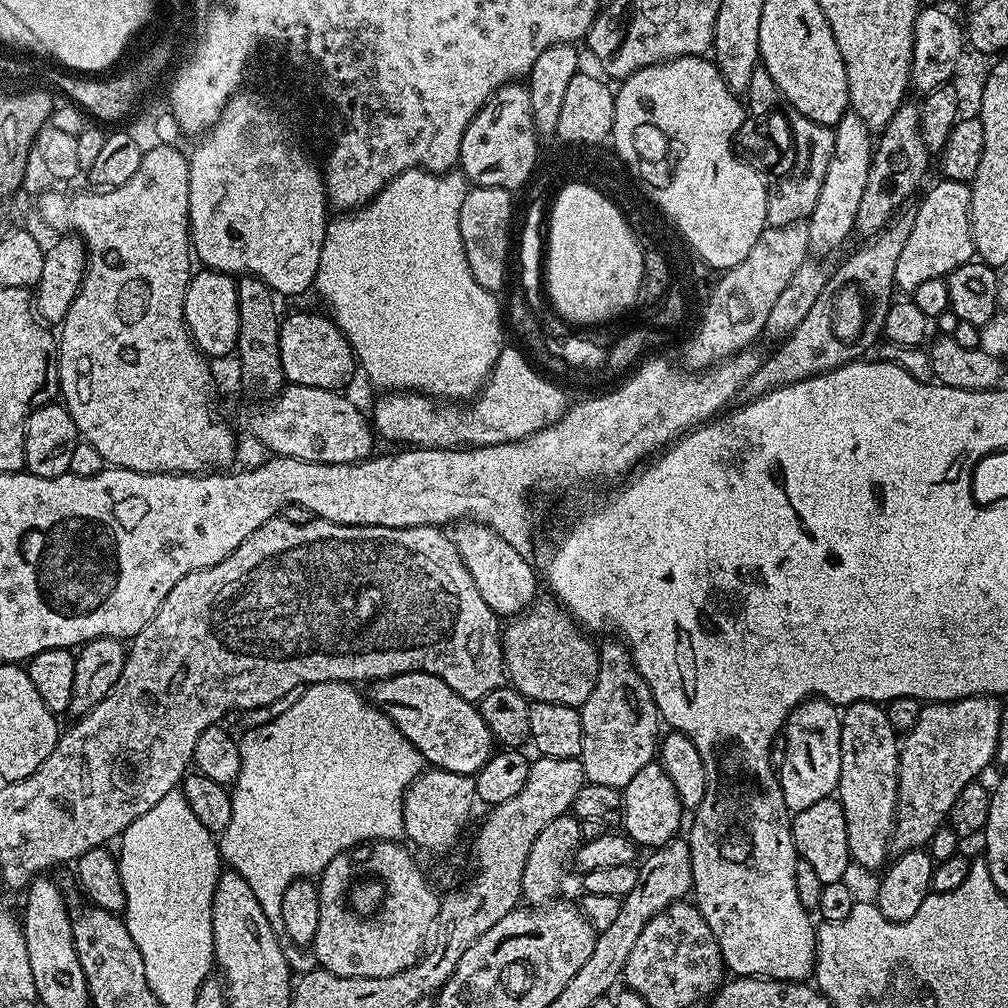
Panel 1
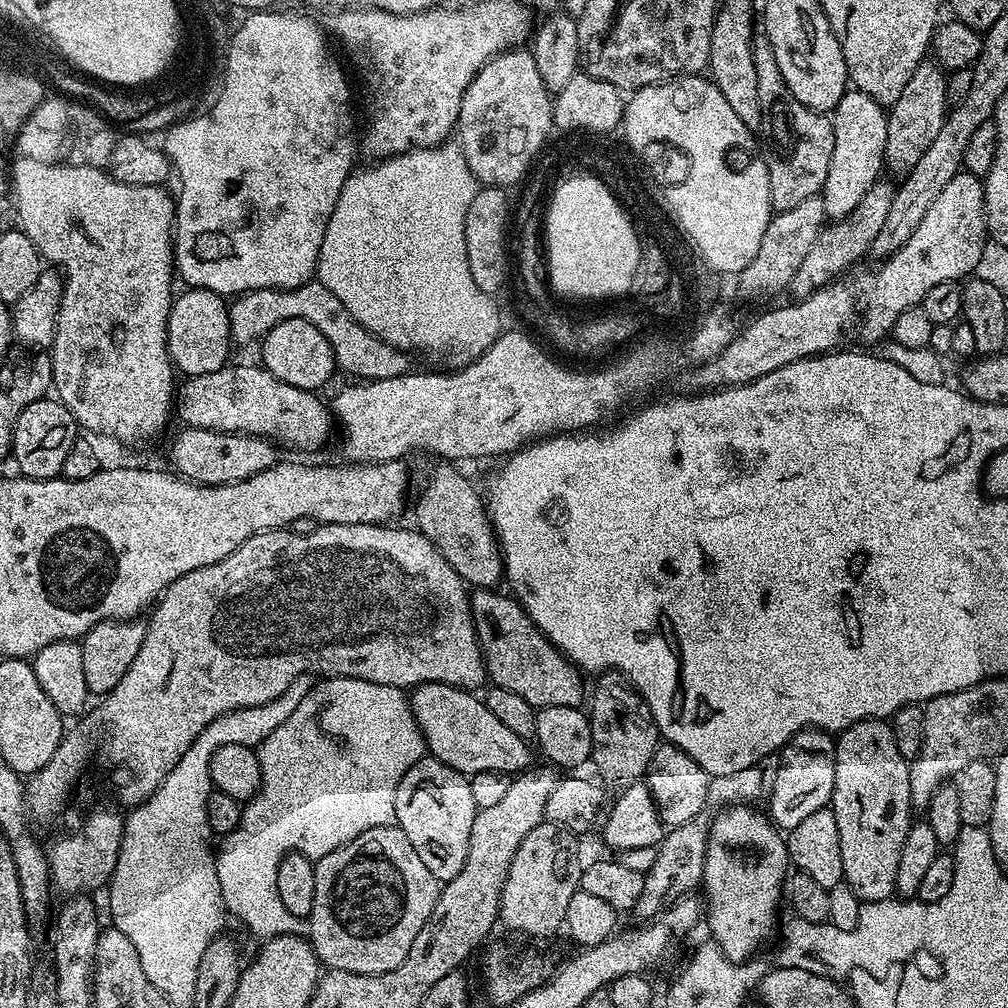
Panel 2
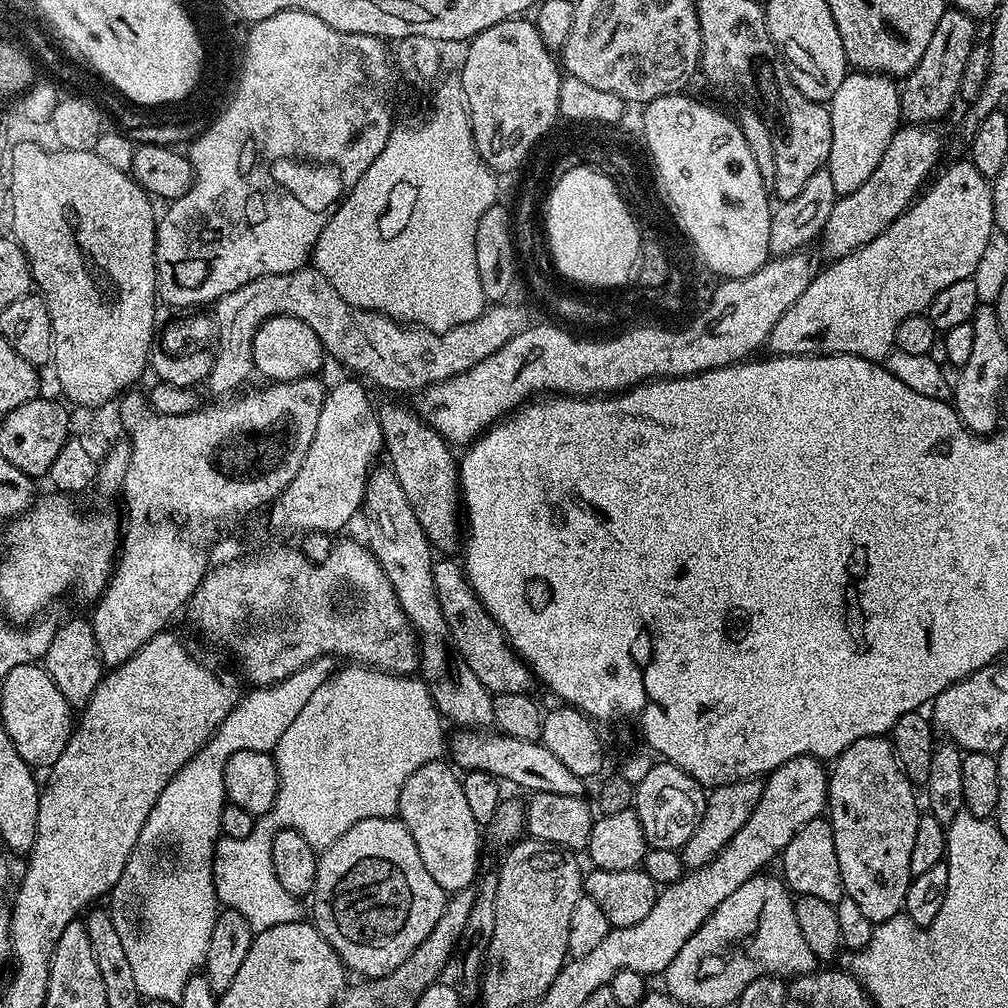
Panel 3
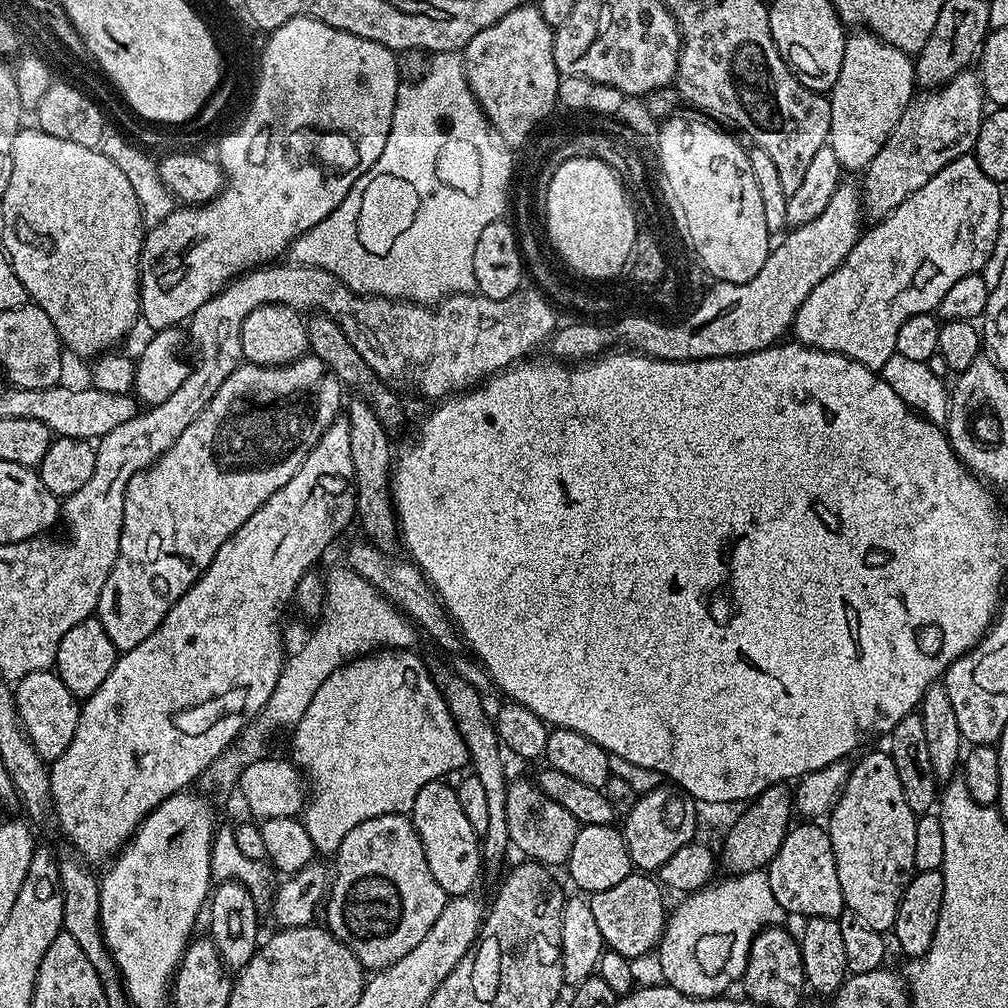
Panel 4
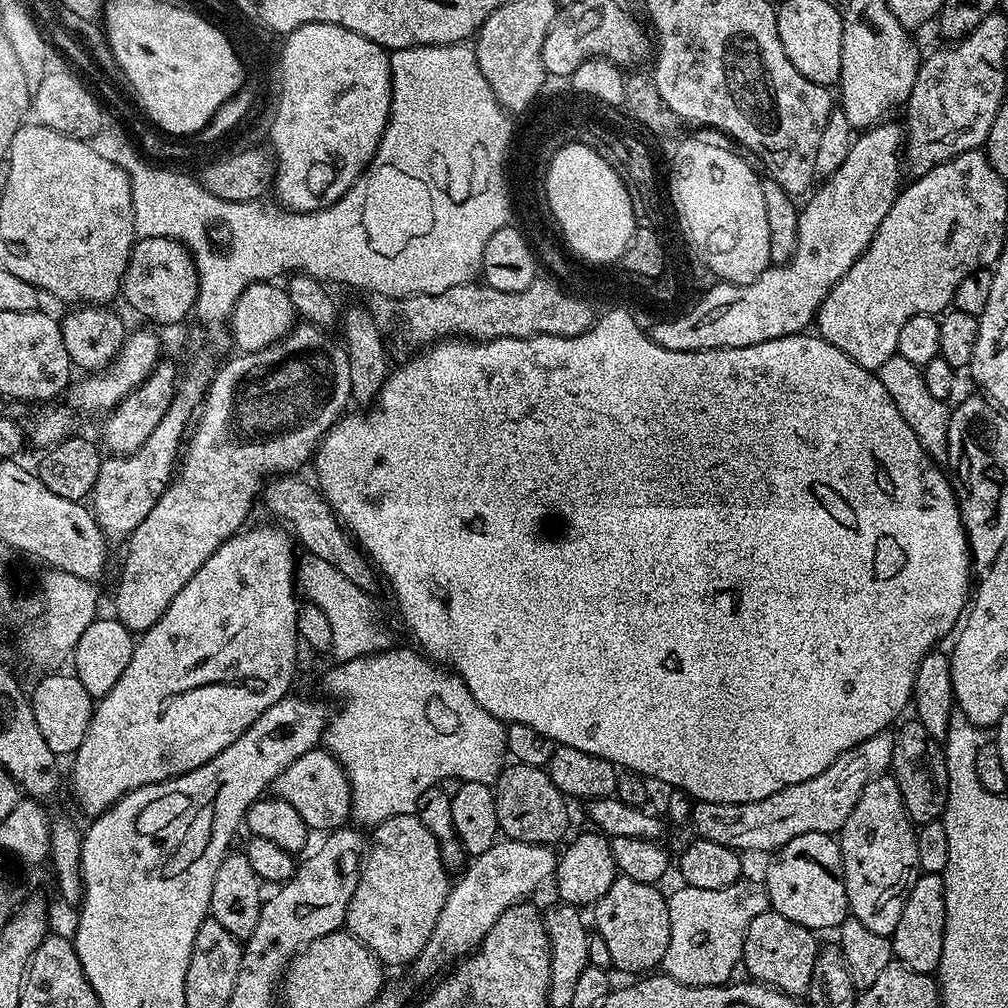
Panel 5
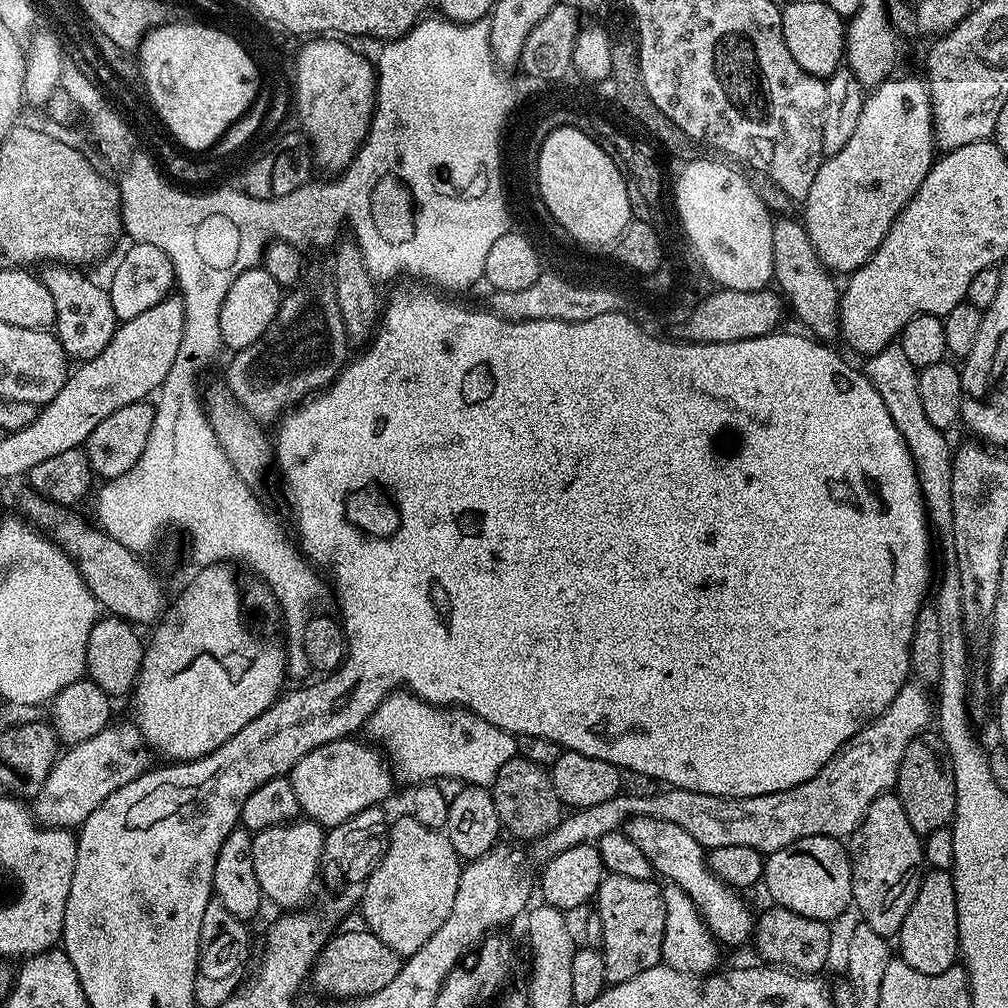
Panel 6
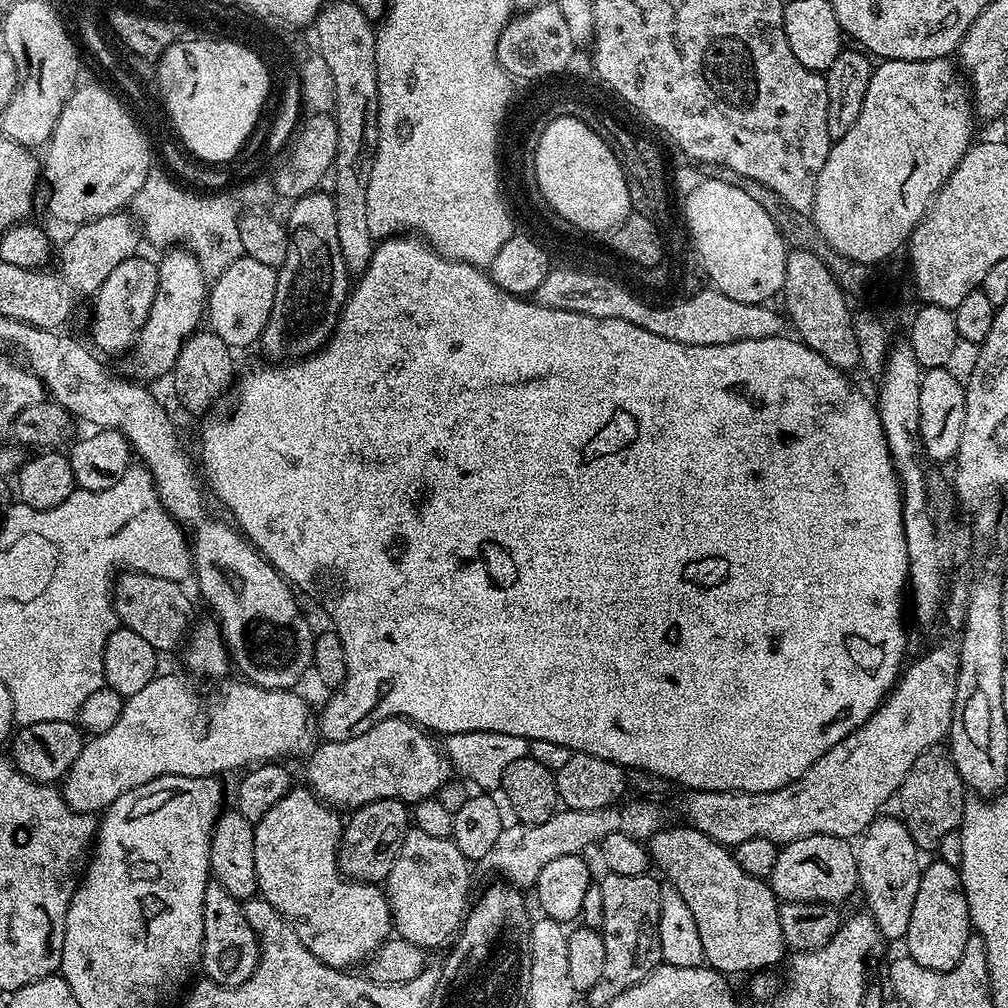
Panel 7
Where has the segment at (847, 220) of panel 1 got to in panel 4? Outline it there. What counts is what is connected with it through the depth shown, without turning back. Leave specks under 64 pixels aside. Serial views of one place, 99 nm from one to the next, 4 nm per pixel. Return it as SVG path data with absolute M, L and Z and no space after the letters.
M856 30L844 42L844 57L842 70L838 70L838 82L832 87L830 99L830 130L828 144L834 150L841 169L845 173L863 173L868 164L886 146L886 138L894 134L894 126L898 126L898 118L906 110L906 106L914 99L917 91L916 65L913 57L907 52L890 46L884 40L878 39L867 30Z

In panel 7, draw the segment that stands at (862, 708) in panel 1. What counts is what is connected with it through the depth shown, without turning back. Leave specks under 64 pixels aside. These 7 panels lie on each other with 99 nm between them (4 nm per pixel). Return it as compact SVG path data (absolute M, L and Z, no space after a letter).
M877 816L859 837L856 869L859 891L864 891L864 896L868 899L866 910L874 918L881 937L885 941L903 941L908 935L910 910L914 910L914 894L918 894L922 852L916 847L914 838L910 838L910 830L906 830L903 819L893 816Z

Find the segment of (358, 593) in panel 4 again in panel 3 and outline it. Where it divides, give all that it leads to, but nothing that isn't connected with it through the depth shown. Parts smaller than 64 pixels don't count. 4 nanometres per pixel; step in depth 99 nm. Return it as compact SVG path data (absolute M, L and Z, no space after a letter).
M330 656L311 660L302 666L302 670L290 674L290 678L269 686L253 687L249 696L248 693L241 695L234 710L230 710L228 717L216 728L216 733L201 746L194 758L190 758L190 762L186 762L186 766L182 766L182 770L178 770L178 774L174 774L174 778L170 778L170 782L166 782L162 794L158 794L158 802L154 802L154 810L150 810L140 831L140 843L134 846L122 878L118 878L116 887L110 893L113 899L110 905L112 921L122 938L122 950L126 950L126 958L130 958L130 970L134 970L134 982L141 997L179 1005L186 982L203 965L210 950L210 934L214 934L214 922L218 915L212 855L216 853L216 842L222 836L220 819L226 807L226 762L242 750L271 753L276 749L278 738L286 734L294 718L298 718L306 702L310 702L310 697L318 691L318 686L333 676L332 663L334 660Z

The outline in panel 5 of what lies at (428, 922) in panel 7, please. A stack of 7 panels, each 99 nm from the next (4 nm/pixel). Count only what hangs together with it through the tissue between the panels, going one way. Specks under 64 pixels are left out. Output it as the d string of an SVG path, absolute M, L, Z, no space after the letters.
M415 814L383 820L375 825L374 832L380 845L373 852L371 849L363 861L360 881L348 903L344 923L347 931L357 936L379 958L381 964L411 965L426 946L442 914L442 906L446 906L450 887L449 869L440 857L440 842L434 838L434 834L430 834L430 830L426 830L426 826L422 826Z

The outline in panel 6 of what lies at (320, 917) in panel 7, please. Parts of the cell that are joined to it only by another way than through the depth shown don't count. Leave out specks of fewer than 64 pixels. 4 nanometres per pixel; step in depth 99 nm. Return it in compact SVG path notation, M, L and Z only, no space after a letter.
M296 818L273 828L263 828L252 838L254 850L254 874L258 874L258 886L280 910L296 910L308 900L312 883L318 880L320 859L324 849L326 832L319 824L307 818Z

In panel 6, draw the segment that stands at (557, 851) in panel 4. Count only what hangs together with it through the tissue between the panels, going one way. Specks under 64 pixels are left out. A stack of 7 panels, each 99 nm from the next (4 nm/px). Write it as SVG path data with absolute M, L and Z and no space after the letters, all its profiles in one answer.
M519 754L510 758L502 770L498 770L498 778L494 778L490 791L494 798L494 810L498 810L498 818L507 835L509 832L520 840L536 842L561 822L562 805L554 790L549 769L538 766Z

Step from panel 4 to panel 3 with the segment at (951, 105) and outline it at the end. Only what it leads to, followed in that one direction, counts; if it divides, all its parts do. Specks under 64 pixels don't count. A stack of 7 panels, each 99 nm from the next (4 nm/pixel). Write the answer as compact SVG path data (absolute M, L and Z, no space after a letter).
M909 123L897 128L874 174L870 174L858 190L837 199L834 210L830 210L830 218L826 218L824 231L818 237L818 245L829 261L840 260L866 246L866 242L874 242L874 238L887 230L916 199L925 187L932 167L940 160L940 136L932 128L935 127Z

